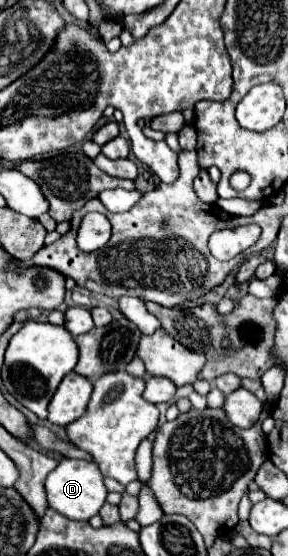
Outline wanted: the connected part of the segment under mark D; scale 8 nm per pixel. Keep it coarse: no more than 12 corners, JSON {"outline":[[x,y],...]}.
{"outline":[[63,458],[45,480],[49,508],[93,518],[107,498],[89,460]]}

